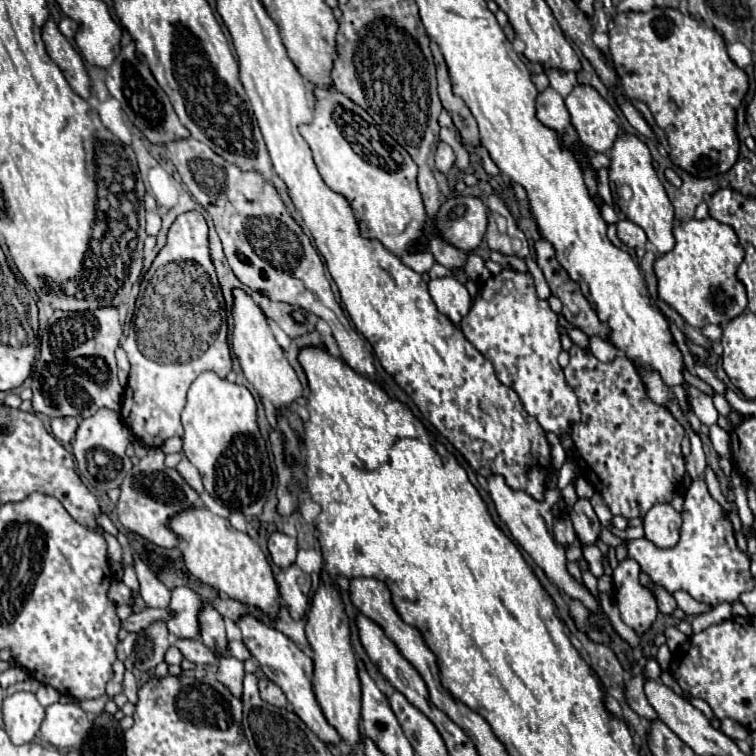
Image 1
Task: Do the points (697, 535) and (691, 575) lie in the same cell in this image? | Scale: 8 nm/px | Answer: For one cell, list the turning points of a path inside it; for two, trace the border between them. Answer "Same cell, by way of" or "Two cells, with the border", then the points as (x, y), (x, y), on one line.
Same cell, by way of (695, 555)

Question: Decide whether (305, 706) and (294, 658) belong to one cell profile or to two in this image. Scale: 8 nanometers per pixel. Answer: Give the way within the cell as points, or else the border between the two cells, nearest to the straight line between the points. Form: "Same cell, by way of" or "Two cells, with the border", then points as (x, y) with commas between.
Same cell, by way of (294, 682)

